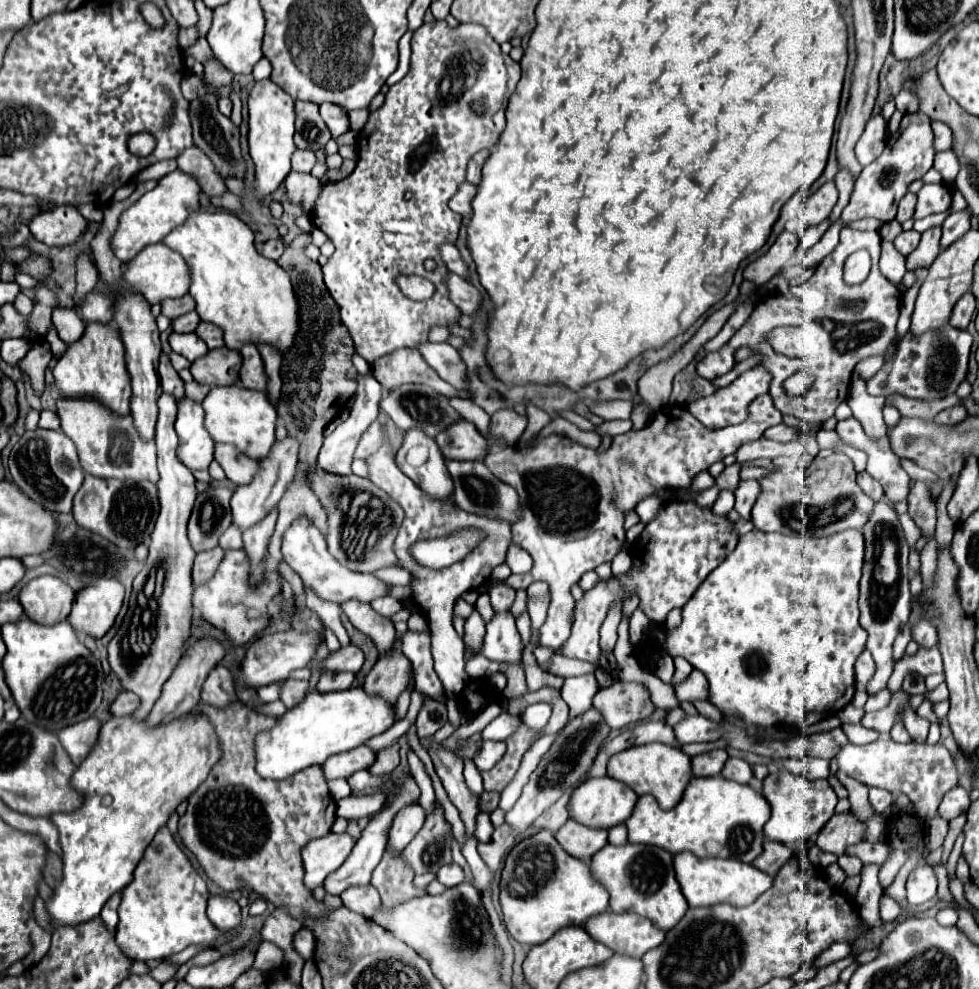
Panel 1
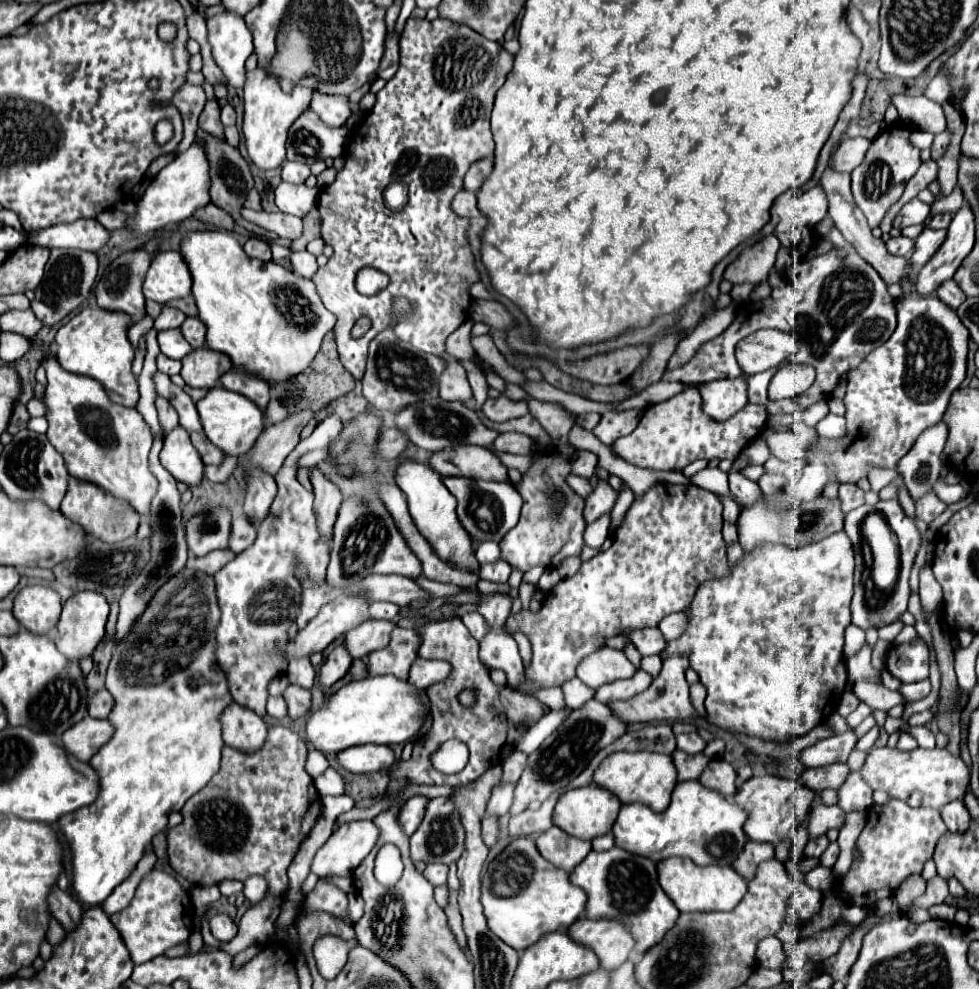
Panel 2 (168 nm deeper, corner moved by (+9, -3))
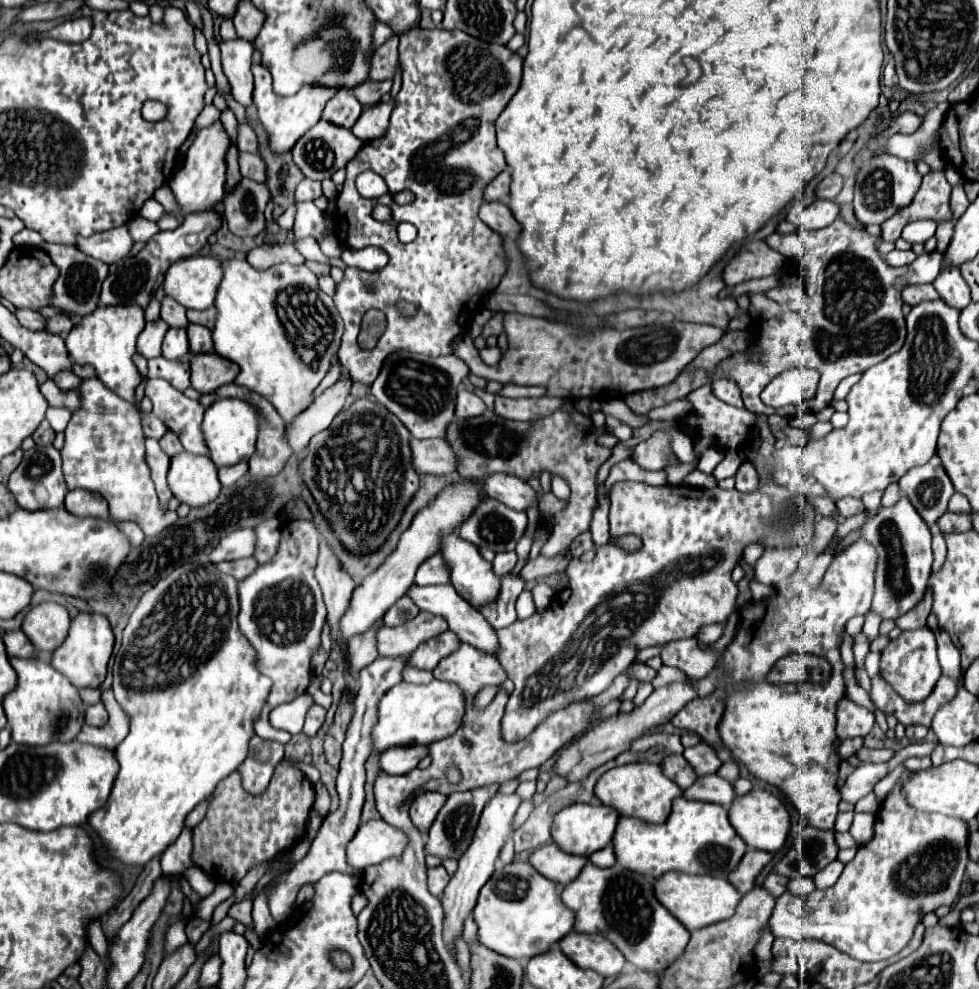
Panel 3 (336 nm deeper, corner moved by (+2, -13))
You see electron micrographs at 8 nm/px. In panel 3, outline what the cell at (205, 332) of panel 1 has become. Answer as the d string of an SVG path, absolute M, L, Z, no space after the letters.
M189 323L187 325L187 339L189 339L189 349L193 353L211 353L213 351L211 331L203 325Z

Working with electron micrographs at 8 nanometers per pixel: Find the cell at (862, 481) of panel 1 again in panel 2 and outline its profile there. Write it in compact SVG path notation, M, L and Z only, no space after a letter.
M840 485L840 501L842 501L842 511L848 513L864 505L864 489L860 489L858 485Z

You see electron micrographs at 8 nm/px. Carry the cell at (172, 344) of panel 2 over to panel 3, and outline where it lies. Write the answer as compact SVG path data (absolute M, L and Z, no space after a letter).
M169 327L169 331L165 333L163 339L163 357L165 359L179 359L189 351L189 341L187 341L187 333L183 327Z

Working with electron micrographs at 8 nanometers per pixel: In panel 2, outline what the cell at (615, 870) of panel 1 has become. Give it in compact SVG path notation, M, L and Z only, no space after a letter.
M612 847L608 851L590 851L588 857L570 873L570 879L574 885L582 887L588 895L588 903L586 903L586 917L590 919L616 919L622 921L626 925L626 929L634 935L636 939L636 953L646 953L648 947L656 945L664 933L668 929L674 927L680 911L676 909L676 905L670 901L670 897L664 893L664 889L658 885L658 871L656 871L656 863L650 861L648 857L640 857L640 855L632 855L620 847Z

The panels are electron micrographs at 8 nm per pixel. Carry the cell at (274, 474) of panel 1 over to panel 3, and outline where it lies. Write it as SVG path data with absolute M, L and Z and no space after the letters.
M351 377L335 381L319 397L315 397L313 405L307 411L293 419L293 423L287 427L287 437L295 453L303 451L315 433L331 425L331 419L343 409L351 387L353 387Z

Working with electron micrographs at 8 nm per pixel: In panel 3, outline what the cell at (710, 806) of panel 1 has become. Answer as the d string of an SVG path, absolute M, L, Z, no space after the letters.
M685 797L675 799L671 815L661 825L651 825L635 817L621 817L617 823L617 831L613 835L613 849L617 863L631 871L639 871L639 875L647 875L647 879L657 879L663 873L669 871L681 871L691 875L715 875L715 877L727 877L745 855L745 843L735 833L735 829L729 823L727 809L723 809L717 803L705 803L705 801L691 801Z

